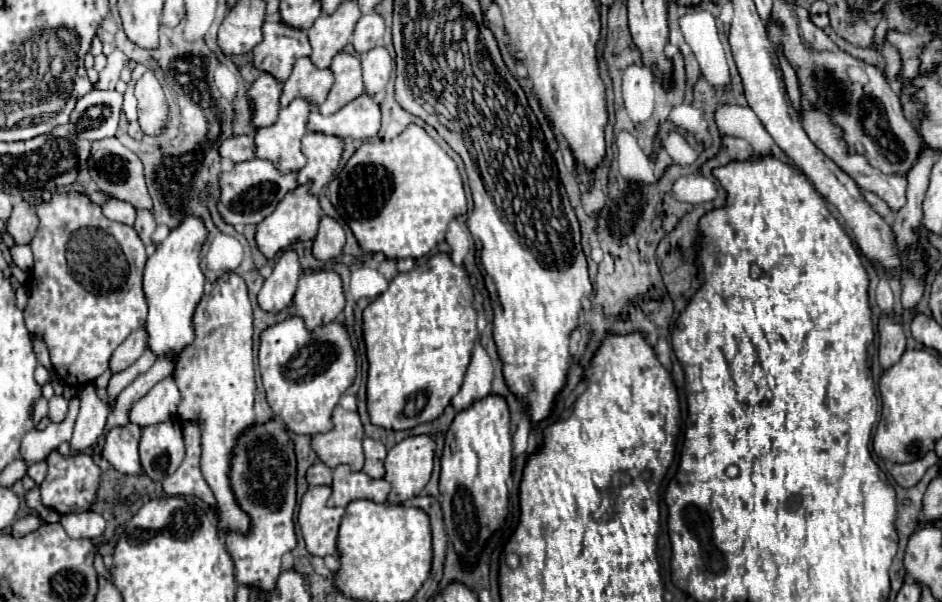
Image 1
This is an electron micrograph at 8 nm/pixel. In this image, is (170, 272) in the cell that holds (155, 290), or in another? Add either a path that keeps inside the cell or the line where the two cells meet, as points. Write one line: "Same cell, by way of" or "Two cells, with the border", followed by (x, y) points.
Same cell, by way of (162, 273)

